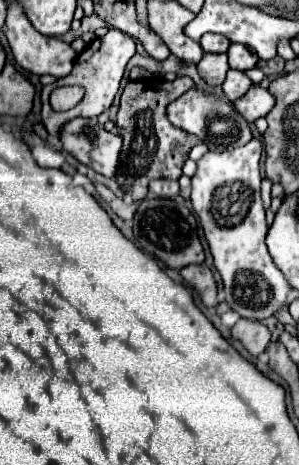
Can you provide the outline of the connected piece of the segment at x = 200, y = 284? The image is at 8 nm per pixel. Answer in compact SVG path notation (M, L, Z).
M200 264L200 266L186 266L180 270L184 282L188 286L192 286L198 294L200 294L200 300L204 306L216 306L218 300L216 300L216 282L214 282L214 276L210 272L208 266Z

